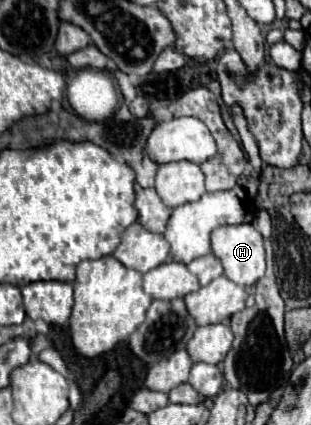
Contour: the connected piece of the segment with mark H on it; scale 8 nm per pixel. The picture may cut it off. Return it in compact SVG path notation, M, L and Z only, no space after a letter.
M239 223L239 225L221 225L211 233L211 249L215 257L223 265L225 277L235 281L241 287L255 285L263 273L265 273L265 249L263 249L263 237L261 233L249 225L249 223Z

